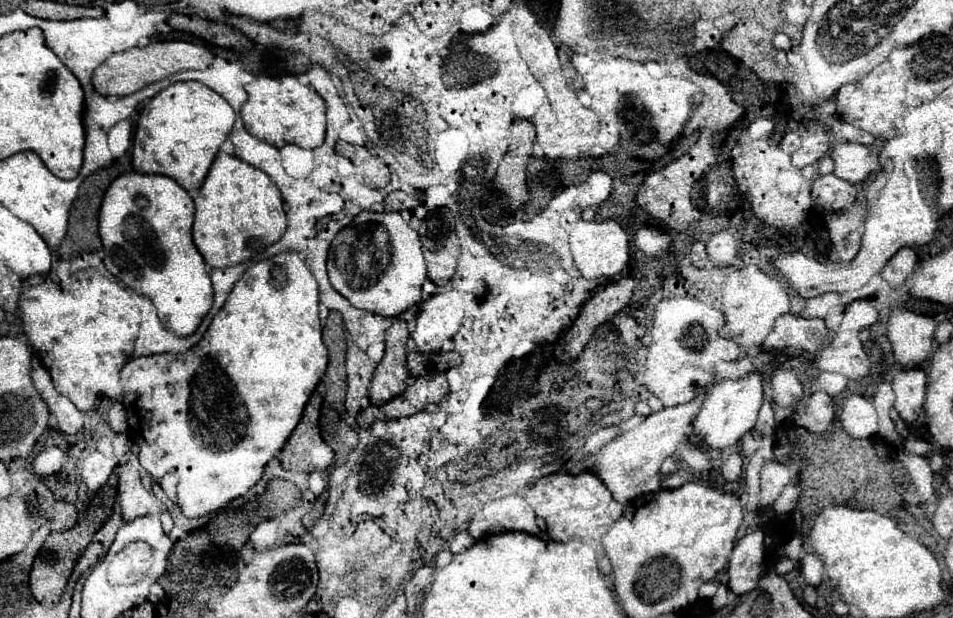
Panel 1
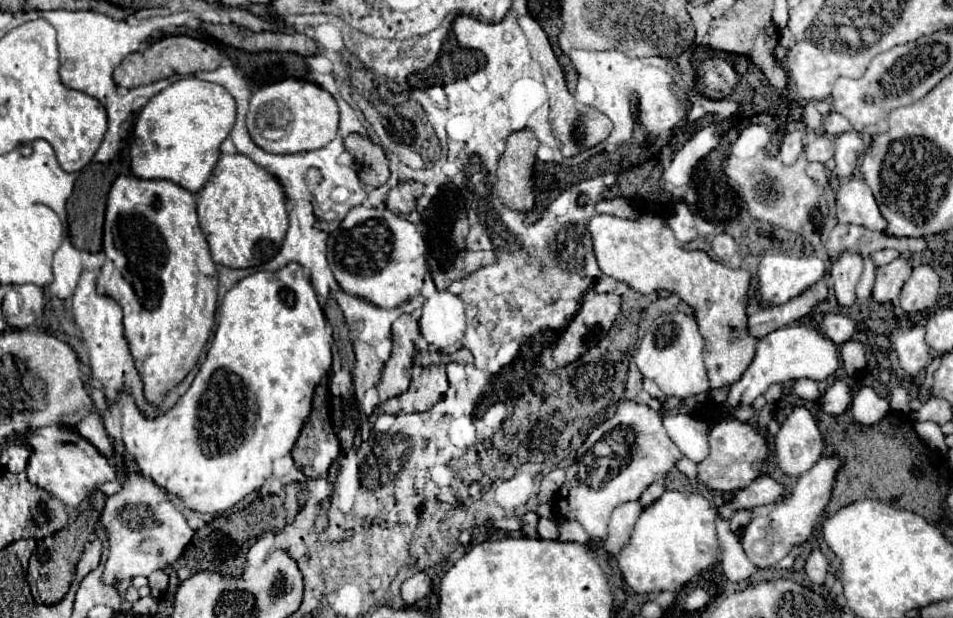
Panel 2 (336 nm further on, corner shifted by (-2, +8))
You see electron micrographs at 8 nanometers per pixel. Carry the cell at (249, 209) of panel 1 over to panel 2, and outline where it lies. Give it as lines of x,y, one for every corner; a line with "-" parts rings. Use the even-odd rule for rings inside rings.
241,153
221,155
221,159
217,161
213,169
211,179
195,197
197,198
199,223
211,247
211,257
215,263
231,267
231,269
259,267
271,261
279,253
285,233
289,229
289,219
287,219
287,209
285,209
285,191
269,171
253,163
247,155
241,155

